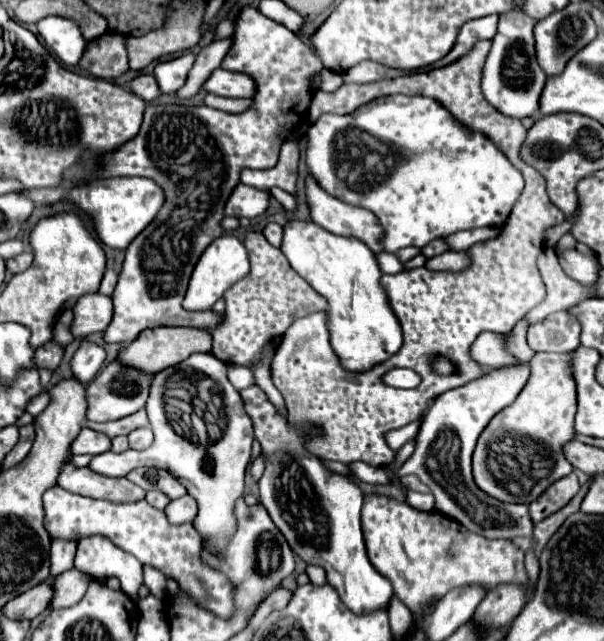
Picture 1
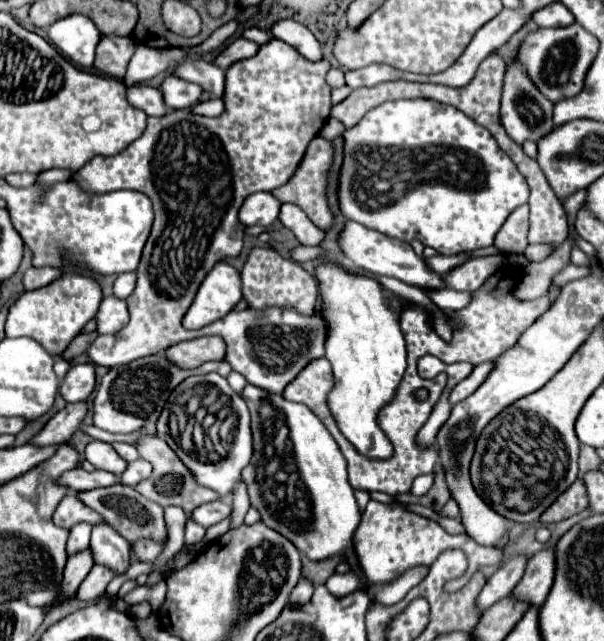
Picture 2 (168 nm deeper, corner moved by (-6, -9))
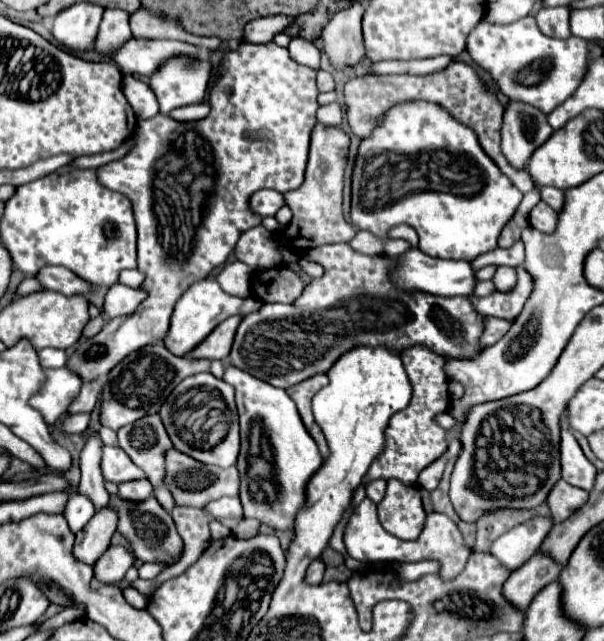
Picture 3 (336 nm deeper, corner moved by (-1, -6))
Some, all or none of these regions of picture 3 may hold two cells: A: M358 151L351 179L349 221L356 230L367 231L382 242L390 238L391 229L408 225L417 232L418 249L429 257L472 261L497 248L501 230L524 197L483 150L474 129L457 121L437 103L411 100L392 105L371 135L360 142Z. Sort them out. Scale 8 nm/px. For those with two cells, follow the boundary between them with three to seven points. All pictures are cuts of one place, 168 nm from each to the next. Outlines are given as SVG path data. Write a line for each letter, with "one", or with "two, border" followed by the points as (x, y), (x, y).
A: one

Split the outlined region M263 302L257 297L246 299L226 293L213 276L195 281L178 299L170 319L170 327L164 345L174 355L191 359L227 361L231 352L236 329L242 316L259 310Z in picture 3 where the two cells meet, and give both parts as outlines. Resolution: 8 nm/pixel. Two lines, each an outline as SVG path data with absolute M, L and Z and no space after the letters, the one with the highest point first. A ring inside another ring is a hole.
M207 276L205 279L195 281L190 289L187 289L185 294L178 299L170 319L170 327L164 345L174 355L187 356L217 325L222 324L223 321L230 319L230 317L244 316L259 310L260 306L263 306L263 302L258 300L257 297L250 296L246 299L233 297L233 295L223 291L215 277Z
M233 316L217 325L199 345L195 346L186 357L191 359L207 359L227 361L231 352L236 329L242 316Z

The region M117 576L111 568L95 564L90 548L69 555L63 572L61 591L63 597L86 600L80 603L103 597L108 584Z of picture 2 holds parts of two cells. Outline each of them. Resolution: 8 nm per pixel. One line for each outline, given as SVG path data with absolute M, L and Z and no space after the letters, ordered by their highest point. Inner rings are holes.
M90 548L76 552L75 555L68 556L61 584L63 597L74 598L80 584L88 576L93 566L95 566L95 563Z
M95 564L88 576L80 584L75 600L86 600L80 603L90 604L91 601L103 597L108 584L117 576L111 568L103 567L103 564Z

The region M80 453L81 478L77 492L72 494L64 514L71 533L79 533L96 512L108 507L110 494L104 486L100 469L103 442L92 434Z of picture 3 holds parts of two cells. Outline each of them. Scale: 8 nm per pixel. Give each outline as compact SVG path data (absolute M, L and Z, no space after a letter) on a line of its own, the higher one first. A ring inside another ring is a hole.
M92 434L87 440L85 448L80 453L81 478L77 492L87 497L95 508L95 512L108 507L110 494L104 486L104 478L100 469L103 442L98 434Z
M79 492L73 493L71 500L67 503L64 514L71 533L79 533L89 520L95 516L95 513L95 508L91 501L88 501L87 497Z

